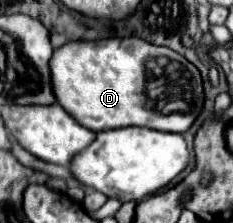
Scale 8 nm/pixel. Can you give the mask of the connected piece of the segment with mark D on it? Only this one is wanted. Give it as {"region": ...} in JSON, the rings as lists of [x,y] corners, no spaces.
{"region":[[[141,38],[67,42],[55,48],[49,66],[57,104],[93,132],[123,126],[185,132],[203,108],[203,80],[199,70],[175,50],[147,44]]]}

